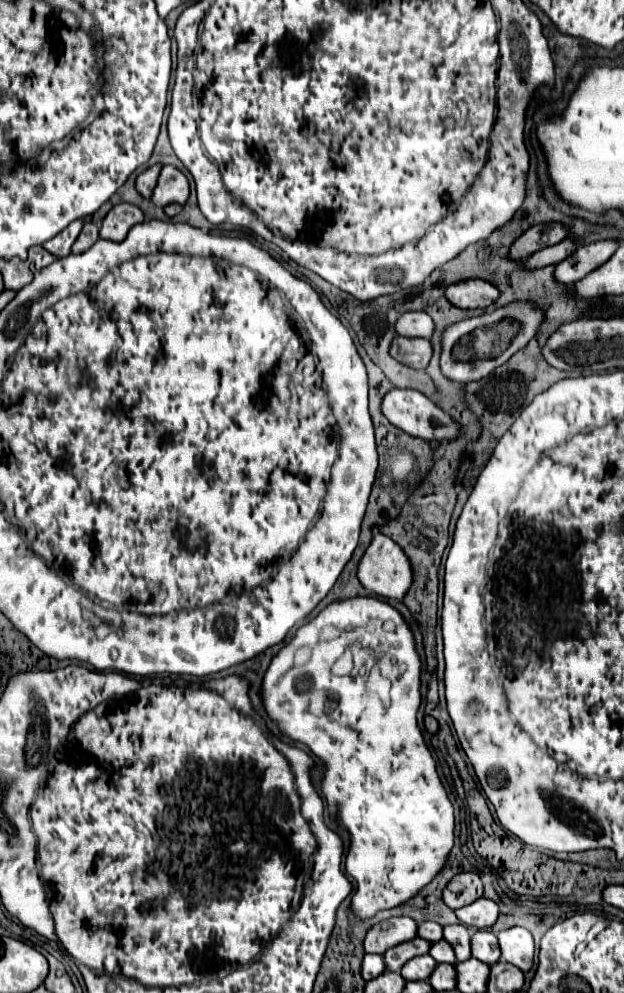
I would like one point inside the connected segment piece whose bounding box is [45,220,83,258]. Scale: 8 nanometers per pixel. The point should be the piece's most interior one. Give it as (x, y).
(61, 246)

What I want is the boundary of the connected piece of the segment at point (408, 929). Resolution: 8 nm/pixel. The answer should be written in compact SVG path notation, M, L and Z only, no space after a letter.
M387 918L375 924L365 936L365 952L367 954L385 954L385 950L413 940L417 936L417 922L411 918Z

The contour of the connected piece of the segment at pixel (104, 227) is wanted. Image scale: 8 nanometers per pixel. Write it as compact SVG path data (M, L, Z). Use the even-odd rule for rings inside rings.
M117 204L103 218L99 238L111 240L111 242L121 242L121 240L125 240L127 232L139 222L143 222L143 212L137 206L133 206L133 204Z

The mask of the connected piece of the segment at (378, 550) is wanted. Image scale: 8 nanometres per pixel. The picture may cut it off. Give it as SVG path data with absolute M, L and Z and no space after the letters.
M379 530L357 564L359 582L381 598L401 600L411 586L411 566L403 550Z

